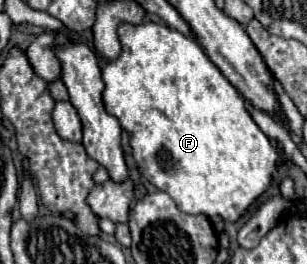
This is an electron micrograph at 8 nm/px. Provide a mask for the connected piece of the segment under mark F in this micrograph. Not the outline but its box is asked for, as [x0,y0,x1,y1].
[103,23,277,221]

